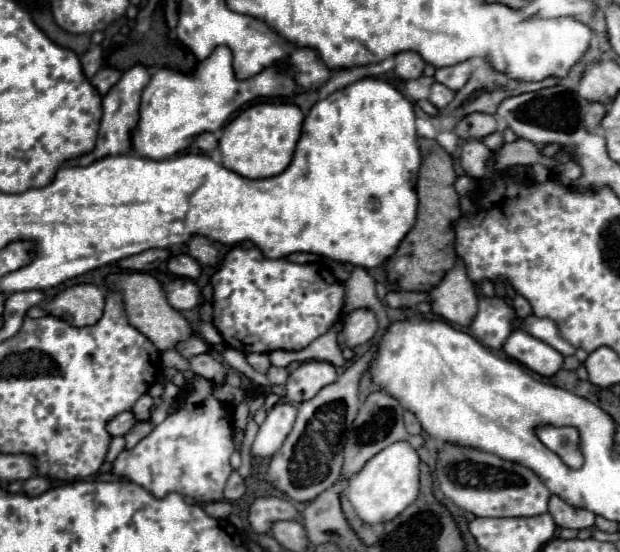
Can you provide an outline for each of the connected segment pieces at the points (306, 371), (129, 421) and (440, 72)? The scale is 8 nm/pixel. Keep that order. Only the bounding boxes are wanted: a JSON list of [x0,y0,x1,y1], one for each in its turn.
[[286,362,338,404],[106,412,136,436],[434,62,470,92]]

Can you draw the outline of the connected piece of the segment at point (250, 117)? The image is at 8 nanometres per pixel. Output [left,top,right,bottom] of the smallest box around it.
[220,104,304,178]

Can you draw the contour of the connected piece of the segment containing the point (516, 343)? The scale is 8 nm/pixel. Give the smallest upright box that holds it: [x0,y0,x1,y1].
[504,330,564,376]

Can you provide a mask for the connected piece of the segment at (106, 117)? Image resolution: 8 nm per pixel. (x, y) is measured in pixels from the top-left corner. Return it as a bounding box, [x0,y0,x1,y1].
[68,64,150,166]

